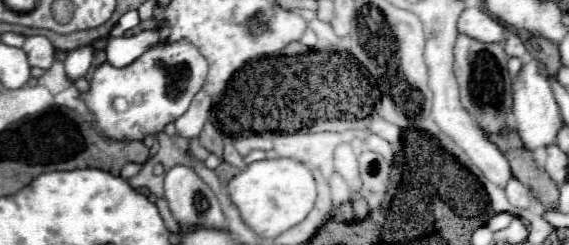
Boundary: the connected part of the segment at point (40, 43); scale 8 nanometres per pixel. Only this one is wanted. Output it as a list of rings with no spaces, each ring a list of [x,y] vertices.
[[[35,35],[35,37],[27,37],[25,39],[25,45],[23,45],[23,51],[27,53],[27,59],[29,59],[29,65],[31,67],[41,67],[41,69],[49,69],[55,61],[53,57],[53,45],[47,37],[41,37],[41,35]]]

